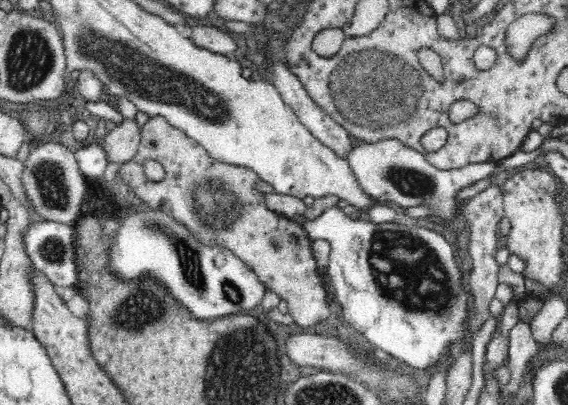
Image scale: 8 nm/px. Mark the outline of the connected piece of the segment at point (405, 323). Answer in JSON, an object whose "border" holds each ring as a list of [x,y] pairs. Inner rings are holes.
{"border":[[[331,206],[327,208],[321,216],[315,218],[313,221],[306,221],[304,229],[308,232],[310,239],[325,240],[329,243],[329,264],[327,271],[330,274],[330,279],[334,285],[335,297],[342,308],[343,316],[354,334],[372,348],[381,349],[386,358],[398,358],[403,363],[406,363],[410,368],[417,368],[420,370],[433,367],[433,364],[439,360],[439,356],[447,349],[451,349],[454,345],[461,343],[466,334],[464,322],[467,319],[467,310],[469,305],[468,290],[465,289],[461,283],[462,274],[458,267],[458,263],[453,253],[453,247],[449,245],[446,236],[439,234],[436,231],[425,229],[425,227],[406,226],[390,222],[380,224],[364,221],[363,219],[351,218],[341,207]]]}

